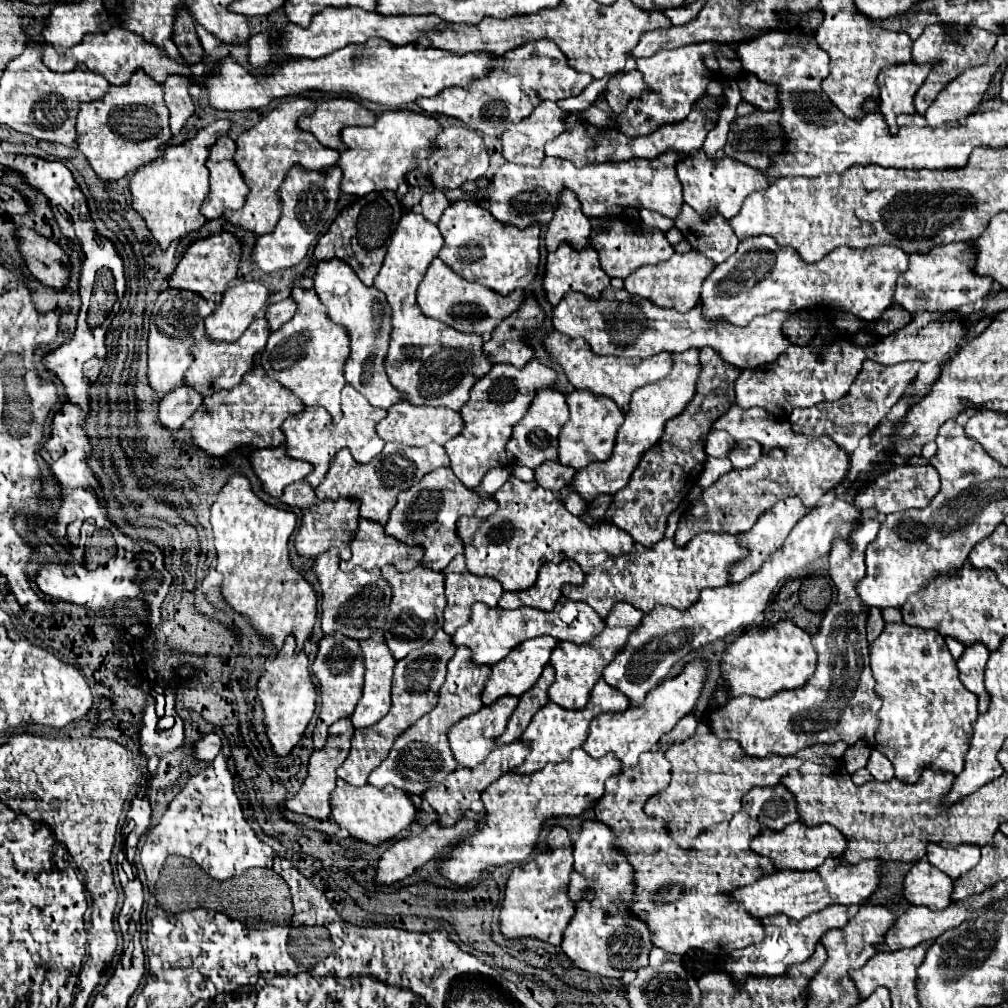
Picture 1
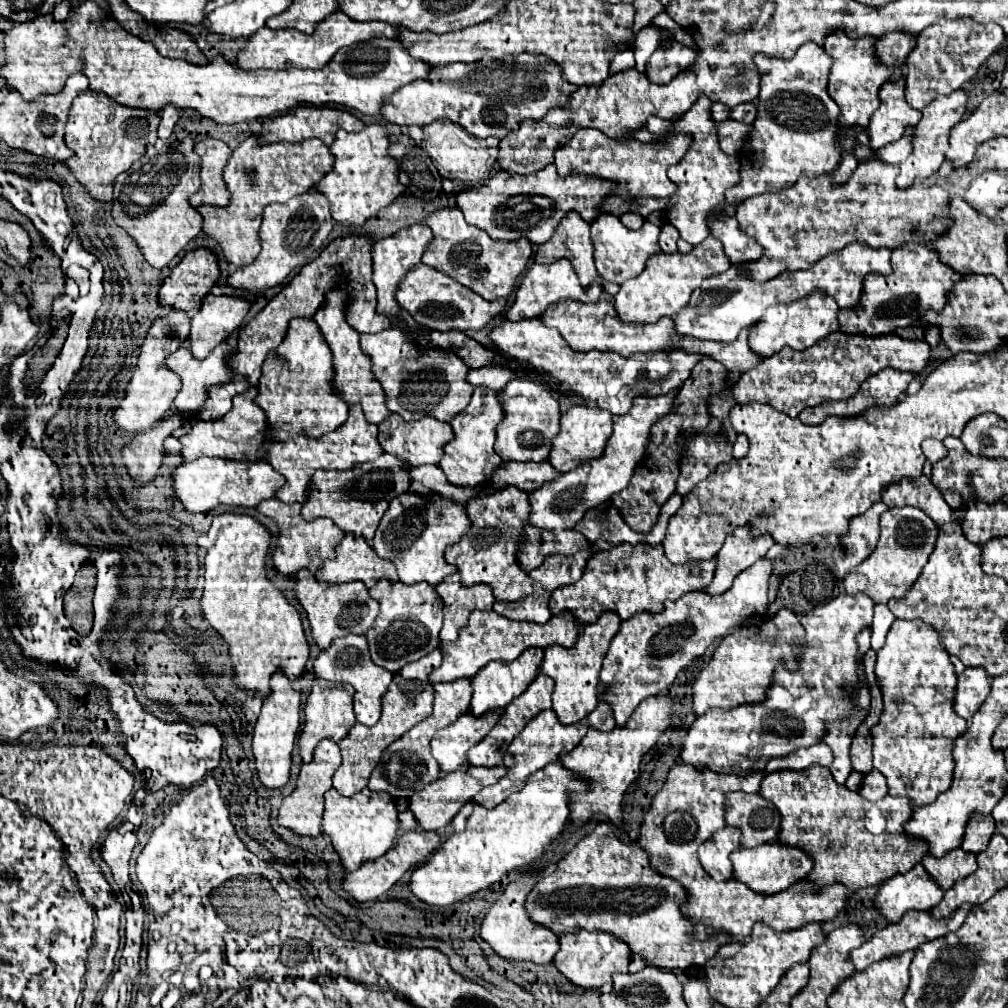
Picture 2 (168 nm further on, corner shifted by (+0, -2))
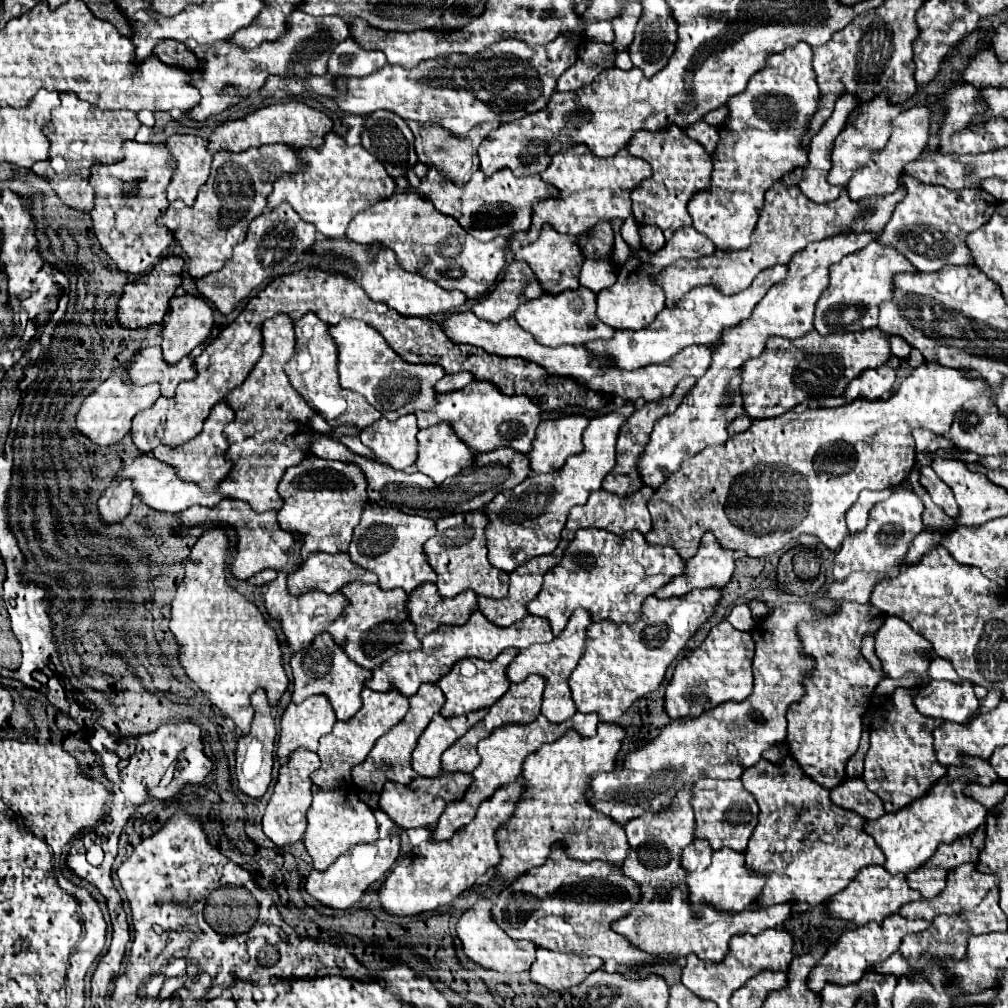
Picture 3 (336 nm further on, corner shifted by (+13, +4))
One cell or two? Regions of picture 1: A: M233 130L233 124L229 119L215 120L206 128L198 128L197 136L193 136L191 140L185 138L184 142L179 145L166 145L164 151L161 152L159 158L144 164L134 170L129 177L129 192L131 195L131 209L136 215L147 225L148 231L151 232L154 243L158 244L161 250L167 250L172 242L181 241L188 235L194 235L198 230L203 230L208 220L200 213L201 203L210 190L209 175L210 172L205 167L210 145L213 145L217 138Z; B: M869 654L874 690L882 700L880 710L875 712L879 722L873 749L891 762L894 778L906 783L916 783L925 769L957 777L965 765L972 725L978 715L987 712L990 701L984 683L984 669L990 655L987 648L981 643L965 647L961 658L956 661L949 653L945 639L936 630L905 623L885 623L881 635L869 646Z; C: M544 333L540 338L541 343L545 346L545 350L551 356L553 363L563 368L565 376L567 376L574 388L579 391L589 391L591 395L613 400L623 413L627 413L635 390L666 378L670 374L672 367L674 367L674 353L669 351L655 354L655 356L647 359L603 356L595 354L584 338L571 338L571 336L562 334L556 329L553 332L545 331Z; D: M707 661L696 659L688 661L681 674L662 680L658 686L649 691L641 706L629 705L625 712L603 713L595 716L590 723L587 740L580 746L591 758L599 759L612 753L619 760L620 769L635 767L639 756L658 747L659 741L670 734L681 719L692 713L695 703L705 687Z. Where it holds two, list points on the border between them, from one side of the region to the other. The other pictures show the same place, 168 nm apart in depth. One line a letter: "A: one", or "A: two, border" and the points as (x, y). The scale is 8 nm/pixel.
A: one
B: two, border (957, 661), (958, 679), (977, 700), (978, 714)
C: one
D: one

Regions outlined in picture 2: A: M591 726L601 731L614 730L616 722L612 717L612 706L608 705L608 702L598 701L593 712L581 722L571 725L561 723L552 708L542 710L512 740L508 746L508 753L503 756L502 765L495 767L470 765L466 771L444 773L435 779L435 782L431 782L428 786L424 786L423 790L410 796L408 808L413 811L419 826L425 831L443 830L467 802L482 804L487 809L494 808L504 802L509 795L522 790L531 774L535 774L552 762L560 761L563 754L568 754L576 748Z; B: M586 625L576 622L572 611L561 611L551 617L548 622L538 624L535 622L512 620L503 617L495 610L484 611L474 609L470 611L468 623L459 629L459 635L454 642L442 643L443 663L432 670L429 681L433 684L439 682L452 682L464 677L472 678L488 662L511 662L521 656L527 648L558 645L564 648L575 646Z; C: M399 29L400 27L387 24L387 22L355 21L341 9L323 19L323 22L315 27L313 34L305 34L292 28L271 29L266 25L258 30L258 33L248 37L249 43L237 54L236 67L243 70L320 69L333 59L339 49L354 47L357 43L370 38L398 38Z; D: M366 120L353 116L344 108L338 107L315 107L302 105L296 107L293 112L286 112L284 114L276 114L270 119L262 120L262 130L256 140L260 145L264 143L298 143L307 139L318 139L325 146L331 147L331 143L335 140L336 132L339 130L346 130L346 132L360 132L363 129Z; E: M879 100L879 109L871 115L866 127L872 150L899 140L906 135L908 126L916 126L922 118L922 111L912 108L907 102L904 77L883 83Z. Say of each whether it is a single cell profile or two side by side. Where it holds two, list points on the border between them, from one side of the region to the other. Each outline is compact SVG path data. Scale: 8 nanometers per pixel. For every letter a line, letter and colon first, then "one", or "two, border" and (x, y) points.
A: two, border (502, 765), (506, 768), (506, 773), (495, 783), (485, 786), (472, 800)
B: one
C: one
D: one
E: one

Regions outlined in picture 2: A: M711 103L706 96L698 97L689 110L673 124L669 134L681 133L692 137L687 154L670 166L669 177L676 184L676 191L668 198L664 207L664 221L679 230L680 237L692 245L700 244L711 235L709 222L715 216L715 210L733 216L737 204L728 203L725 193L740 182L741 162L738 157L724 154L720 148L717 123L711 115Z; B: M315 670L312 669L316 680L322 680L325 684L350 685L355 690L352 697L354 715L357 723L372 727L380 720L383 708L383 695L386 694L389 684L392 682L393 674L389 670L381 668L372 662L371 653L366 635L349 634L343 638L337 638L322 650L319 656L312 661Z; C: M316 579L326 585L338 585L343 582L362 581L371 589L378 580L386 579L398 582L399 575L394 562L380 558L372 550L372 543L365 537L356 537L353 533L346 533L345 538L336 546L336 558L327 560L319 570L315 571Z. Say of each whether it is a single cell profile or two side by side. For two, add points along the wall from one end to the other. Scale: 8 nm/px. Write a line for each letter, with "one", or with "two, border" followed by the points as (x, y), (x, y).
A: one
B: one
C: one

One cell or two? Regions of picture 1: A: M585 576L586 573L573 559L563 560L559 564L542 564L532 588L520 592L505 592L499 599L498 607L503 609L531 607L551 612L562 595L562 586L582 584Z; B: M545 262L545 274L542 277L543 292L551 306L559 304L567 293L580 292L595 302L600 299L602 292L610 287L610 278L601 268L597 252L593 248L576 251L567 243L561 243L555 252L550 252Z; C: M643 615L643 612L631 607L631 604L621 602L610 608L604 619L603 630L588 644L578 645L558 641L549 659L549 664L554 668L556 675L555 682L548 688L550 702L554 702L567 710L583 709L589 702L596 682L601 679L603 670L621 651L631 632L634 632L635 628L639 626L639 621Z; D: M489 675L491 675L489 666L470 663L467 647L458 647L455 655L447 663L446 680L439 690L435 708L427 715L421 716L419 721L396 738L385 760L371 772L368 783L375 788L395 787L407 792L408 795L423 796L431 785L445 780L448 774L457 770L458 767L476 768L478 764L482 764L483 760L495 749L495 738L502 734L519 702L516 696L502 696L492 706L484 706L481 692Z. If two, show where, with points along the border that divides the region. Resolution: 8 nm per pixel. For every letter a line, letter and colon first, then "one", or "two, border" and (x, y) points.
A: one
B: one
C: one
D: two, border (483, 707), (459, 719), (446, 732), (451, 755), (458, 766)

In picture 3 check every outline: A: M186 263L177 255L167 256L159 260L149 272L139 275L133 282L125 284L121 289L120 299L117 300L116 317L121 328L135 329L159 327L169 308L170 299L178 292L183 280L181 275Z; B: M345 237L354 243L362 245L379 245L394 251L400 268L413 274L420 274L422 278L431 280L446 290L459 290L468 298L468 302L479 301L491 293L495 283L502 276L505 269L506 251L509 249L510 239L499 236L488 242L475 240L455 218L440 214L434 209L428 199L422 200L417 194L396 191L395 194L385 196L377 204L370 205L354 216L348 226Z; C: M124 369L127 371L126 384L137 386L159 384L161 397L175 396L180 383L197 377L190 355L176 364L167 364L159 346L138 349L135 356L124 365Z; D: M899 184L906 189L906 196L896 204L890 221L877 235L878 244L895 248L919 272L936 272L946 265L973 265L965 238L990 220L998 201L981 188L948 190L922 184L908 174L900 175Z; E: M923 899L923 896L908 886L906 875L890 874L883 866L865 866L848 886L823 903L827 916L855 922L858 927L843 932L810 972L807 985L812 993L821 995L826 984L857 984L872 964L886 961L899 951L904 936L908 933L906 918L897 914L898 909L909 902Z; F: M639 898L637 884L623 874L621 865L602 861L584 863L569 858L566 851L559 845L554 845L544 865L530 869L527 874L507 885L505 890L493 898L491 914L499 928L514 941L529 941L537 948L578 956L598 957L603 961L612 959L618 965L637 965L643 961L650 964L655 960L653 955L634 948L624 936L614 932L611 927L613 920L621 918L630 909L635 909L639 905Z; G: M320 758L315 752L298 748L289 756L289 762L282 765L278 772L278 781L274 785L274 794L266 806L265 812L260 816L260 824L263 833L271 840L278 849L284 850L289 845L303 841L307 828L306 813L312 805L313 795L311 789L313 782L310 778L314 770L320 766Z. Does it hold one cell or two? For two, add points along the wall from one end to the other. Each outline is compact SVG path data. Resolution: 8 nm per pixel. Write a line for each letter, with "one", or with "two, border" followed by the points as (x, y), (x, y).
A: one
B: one
C: one
D: one
E: two, border (896, 913), (887, 915), (879, 923), (869, 921), (858, 926)
F: one
G: one

